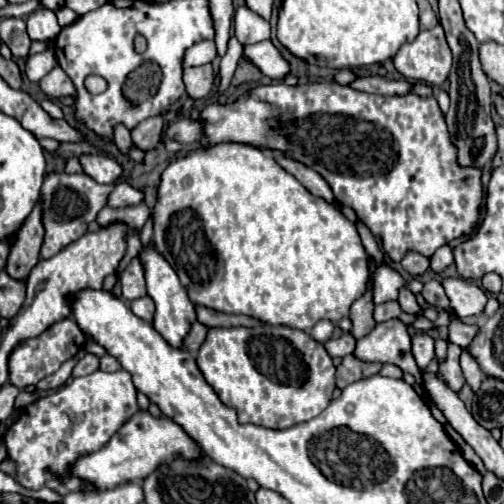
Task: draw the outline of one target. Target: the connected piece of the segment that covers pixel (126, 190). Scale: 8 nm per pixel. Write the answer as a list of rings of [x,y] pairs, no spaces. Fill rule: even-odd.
[[[122,182],[114,188],[114,192],[108,196],[108,206],[122,208],[122,206],[138,206],[144,200],[144,192],[130,186],[128,182]]]

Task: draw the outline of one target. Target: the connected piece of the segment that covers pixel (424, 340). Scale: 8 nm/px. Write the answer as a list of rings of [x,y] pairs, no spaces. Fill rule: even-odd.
[[[416,334],[412,338],[412,354],[416,364],[424,370],[434,360],[434,340],[428,334]]]

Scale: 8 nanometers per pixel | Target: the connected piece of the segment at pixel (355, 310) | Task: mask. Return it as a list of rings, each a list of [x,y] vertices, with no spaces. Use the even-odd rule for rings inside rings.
[[[368,284],[368,290],[362,298],[358,298],[352,308],[350,308],[350,318],[352,318],[352,334],[356,338],[362,338],[366,336],[374,326],[374,318],[372,318],[372,310],[374,310],[374,304],[372,304],[372,288]]]

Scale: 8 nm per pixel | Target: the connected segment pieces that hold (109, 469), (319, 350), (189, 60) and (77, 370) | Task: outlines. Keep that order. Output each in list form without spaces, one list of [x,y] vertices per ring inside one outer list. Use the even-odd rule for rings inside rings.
[[[138,412],[112,436],[112,440],[102,450],[80,456],[72,466],[72,474],[90,480],[98,490],[112,490],[120,484],[146,478],[160,464],[166,464],[176,456],[196,458],[200,456],[200,450],[196,442],[170,418],[154,418],[150,412]]]
[[[264,324],[256,328],[212,328],[208,330],[206,342],[202,344],[196,362],[220,400],[238,412],[238,420],[242,424],[250,422],[274,430],[296,426],[318,416],[330,404],[336,390],[336,366],[332,364],[326,348],[308,332],[290,326]]]
[[[204,40],[186,50],[184,66],[202,66],[206,62],[212,62],[214,58],[216,58],[216,44],[212,40]]]
[[[86,354],[86,356],[74,366],[72,376],[74,376],[74,378],[76,378],[76,376],[86,376],[86,374],[96,372],[98,368],[100,368],[100,358],[94,356],[94,354]]]

